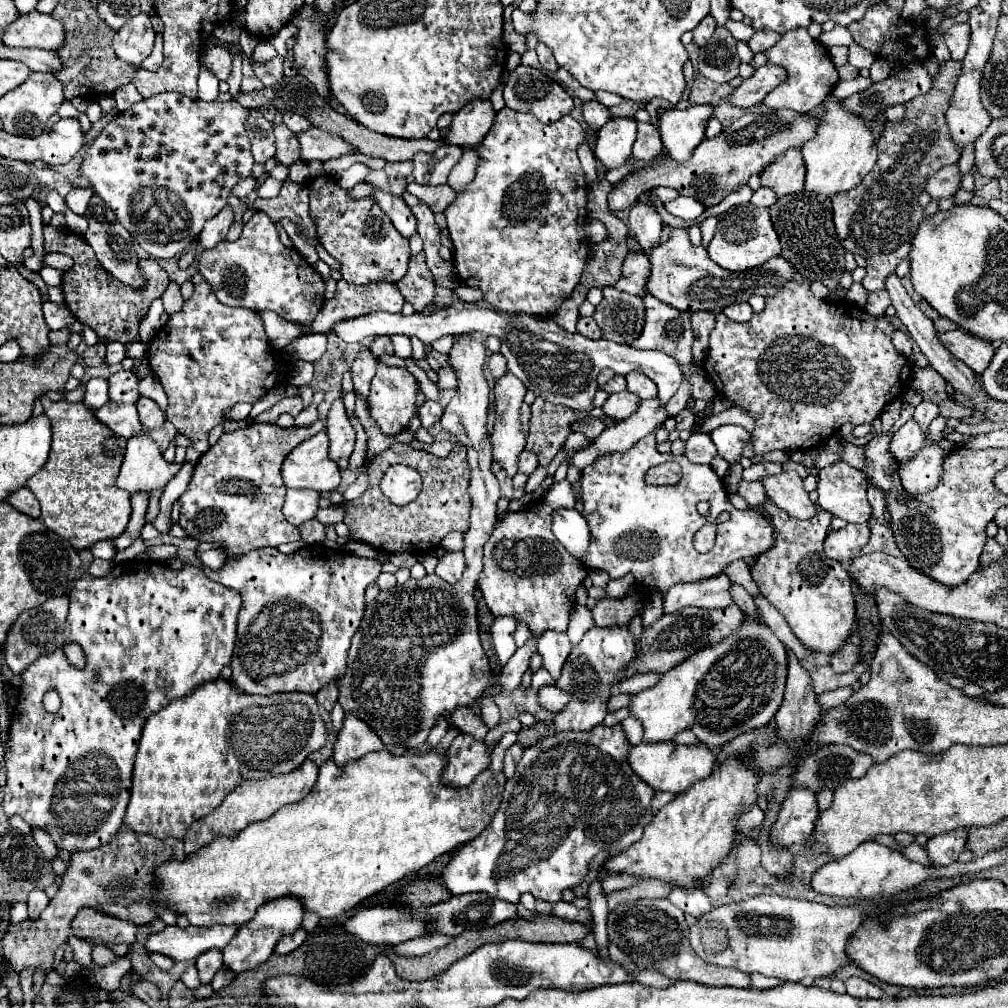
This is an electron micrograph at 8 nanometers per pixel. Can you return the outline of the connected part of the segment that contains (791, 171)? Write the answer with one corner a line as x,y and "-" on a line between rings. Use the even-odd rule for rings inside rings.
790,149
784,157
774,161
762,175
762,187
768,187
776,193
776,197
800,193
804,189
804,161
800,149

